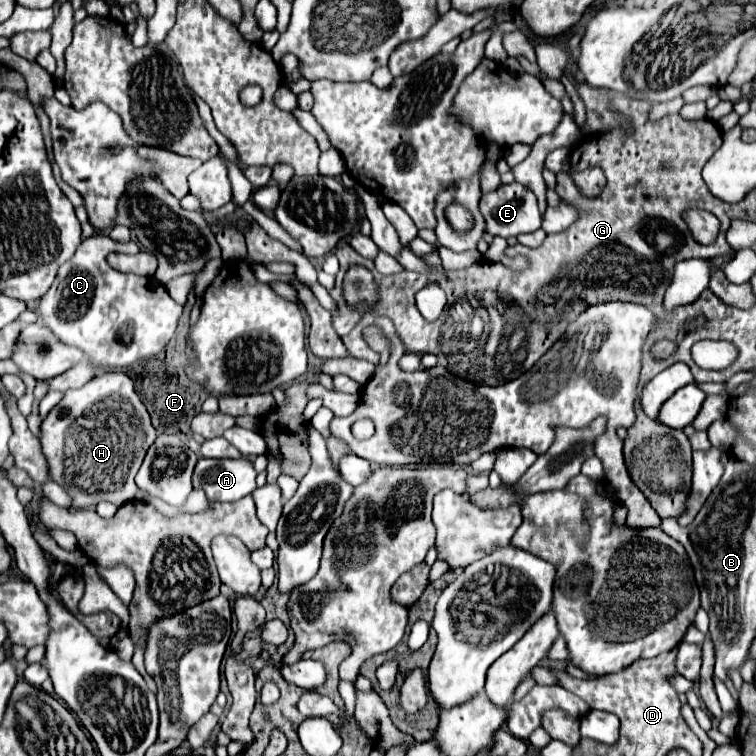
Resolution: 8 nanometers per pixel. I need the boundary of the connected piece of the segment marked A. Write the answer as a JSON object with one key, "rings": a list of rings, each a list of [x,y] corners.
{"rings":[[[199,459],[193,489],[203,489],[209,501],[239,501],[255,491],[255,469],[247,459]]]}

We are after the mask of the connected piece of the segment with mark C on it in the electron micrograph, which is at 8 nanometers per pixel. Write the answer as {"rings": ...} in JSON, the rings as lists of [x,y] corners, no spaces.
{"rings":[[[103,233],[85,237],[77,247],[75,255],[59,267],[53,287],[39,299],[39,321],[47,325],[63,343],[79,347],[97,369],[117,371],[129,367],[139,359],[149,359],[159,351],[163,351],[177,329],[177,321],[183,313],[183,305],[175,303],[167,295],[165,285],[161,285],[157,279],[115,271],[107,263],[107,255],[111,251],[139,251],[139,245],[133,241],[117,243]]]}

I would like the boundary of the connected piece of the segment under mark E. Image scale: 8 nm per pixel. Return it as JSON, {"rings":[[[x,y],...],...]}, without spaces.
{"rings":[[[507,183],[487,193],[479,201],[479,211],[485,217],[485,233],[493,237],[511,237],[531,233],[541,227],[537,197],[521,183]]]}

